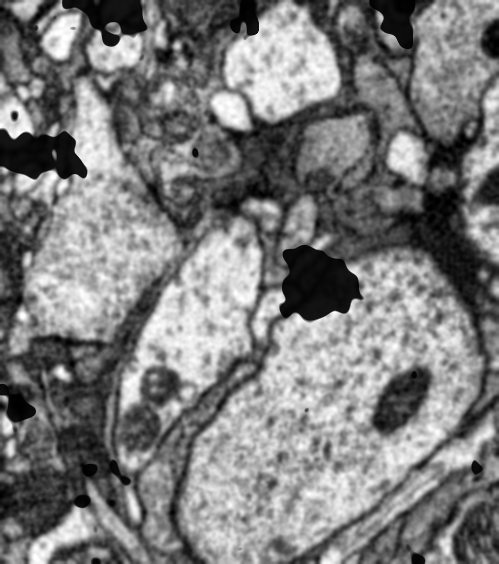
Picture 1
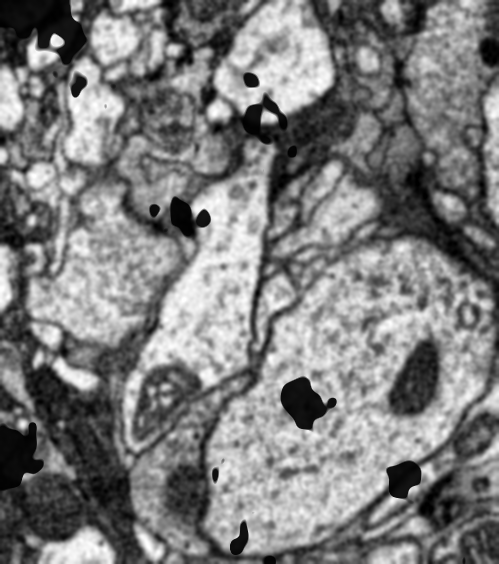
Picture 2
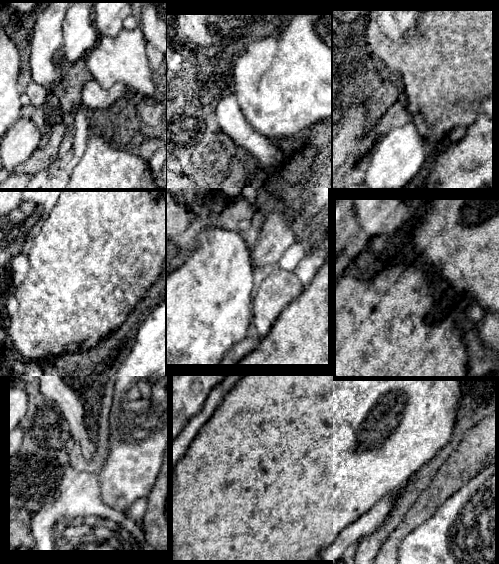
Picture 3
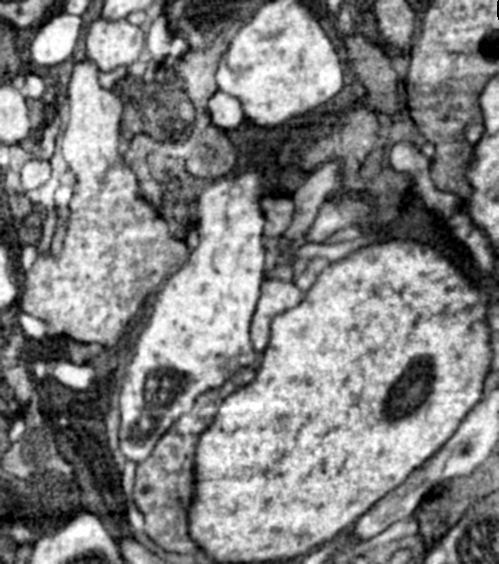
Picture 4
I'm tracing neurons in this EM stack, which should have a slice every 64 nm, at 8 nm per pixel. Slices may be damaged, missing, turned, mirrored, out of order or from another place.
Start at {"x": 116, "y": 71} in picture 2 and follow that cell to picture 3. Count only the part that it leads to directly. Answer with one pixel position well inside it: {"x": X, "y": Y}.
{"x": 94, "y": 96}

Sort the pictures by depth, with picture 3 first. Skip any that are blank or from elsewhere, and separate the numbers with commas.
3, 1, 4, 2

